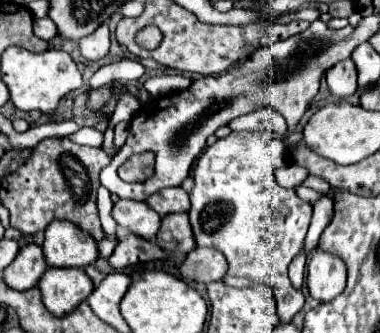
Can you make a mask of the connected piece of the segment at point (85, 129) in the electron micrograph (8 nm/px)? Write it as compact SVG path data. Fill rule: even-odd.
M81 126L77 132L73 132L69 136L61 136L61 138L73 140L75 144L93 146L93 148L99 148L103 144L103 134L99 130L95 130L95 128L89 128L89 126Z

